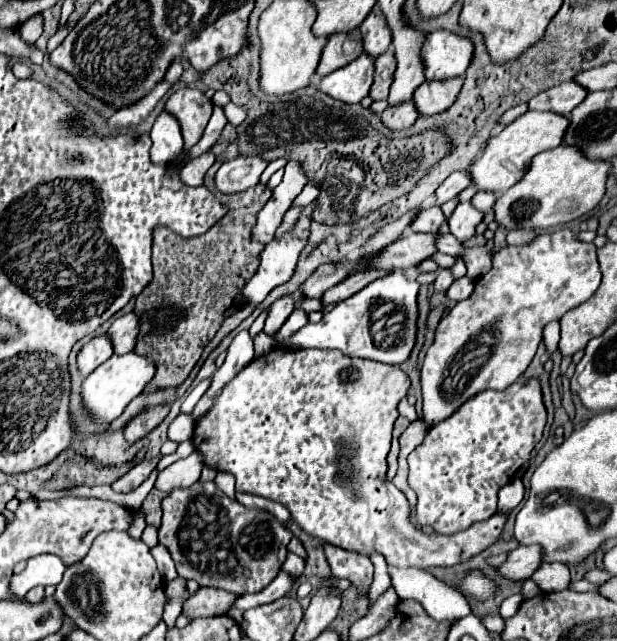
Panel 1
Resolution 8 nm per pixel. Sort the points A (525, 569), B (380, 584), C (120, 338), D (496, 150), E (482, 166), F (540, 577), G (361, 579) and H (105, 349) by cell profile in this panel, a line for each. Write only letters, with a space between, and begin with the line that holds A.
A
B
C
D E
F
G
H

